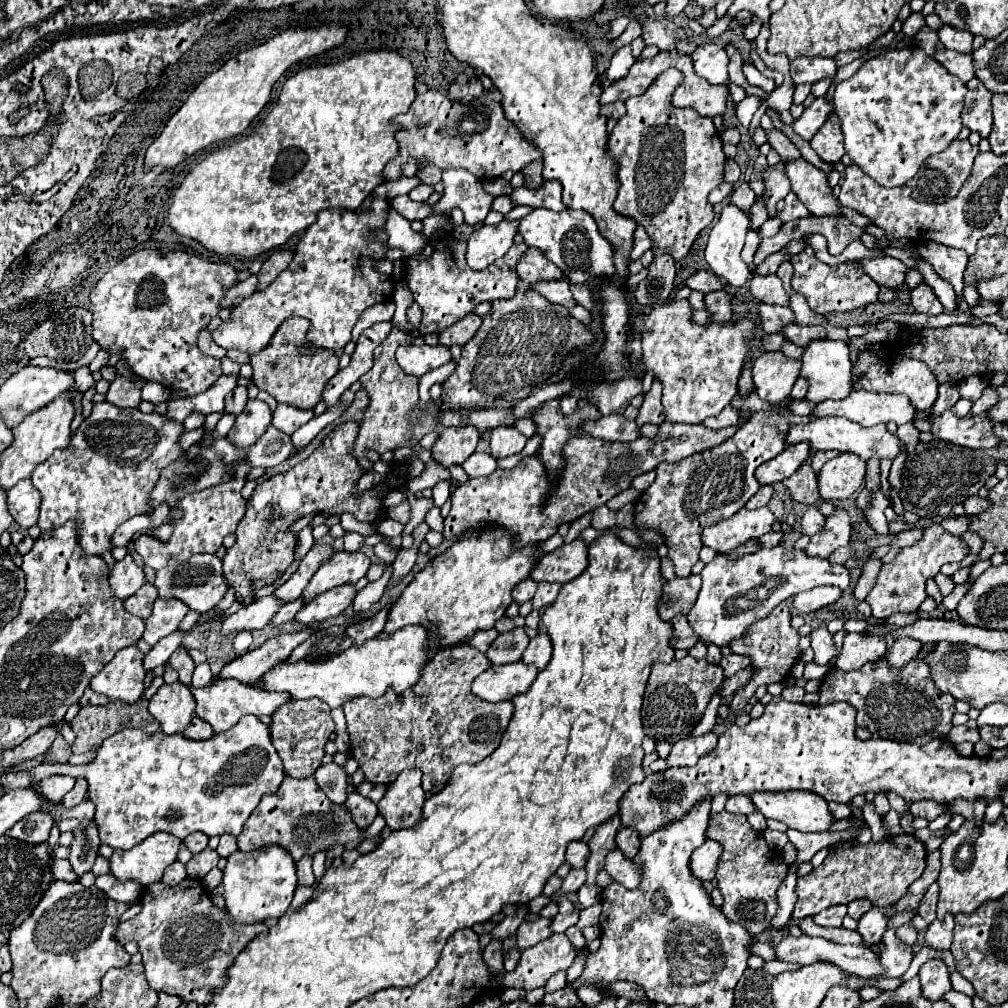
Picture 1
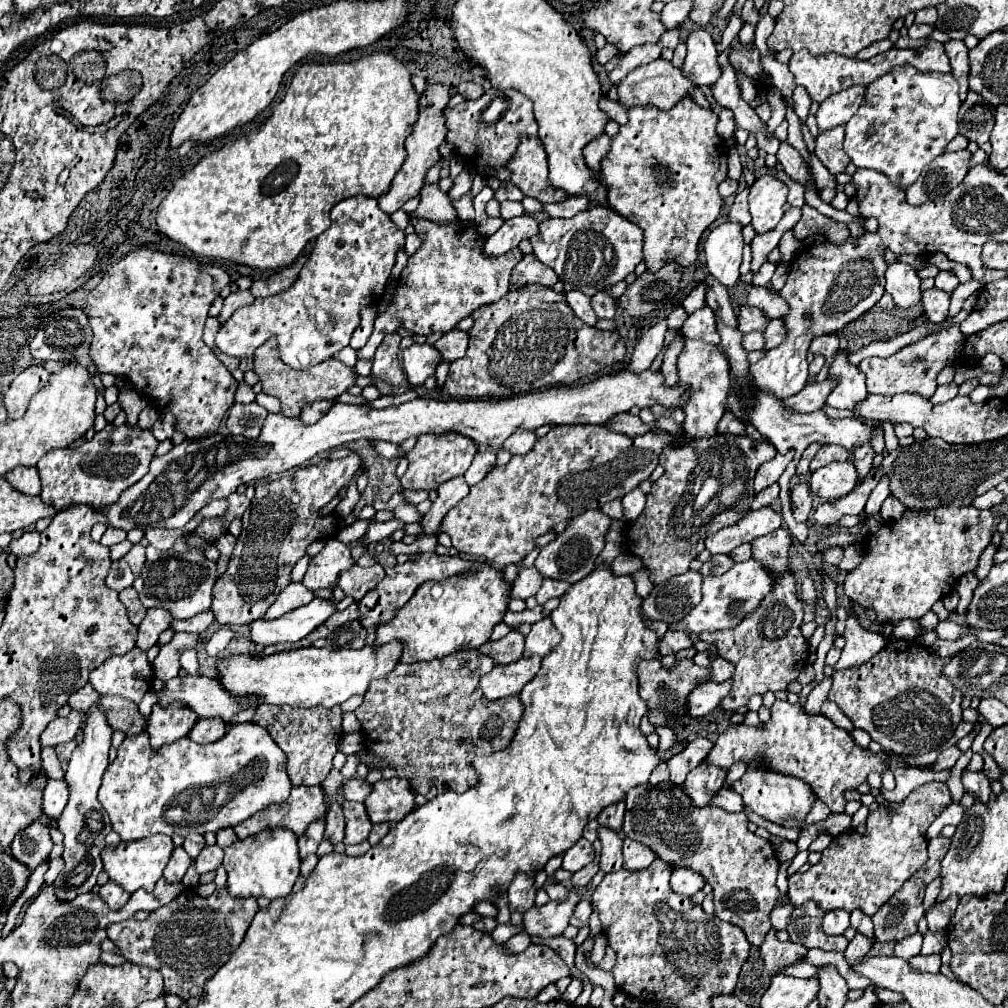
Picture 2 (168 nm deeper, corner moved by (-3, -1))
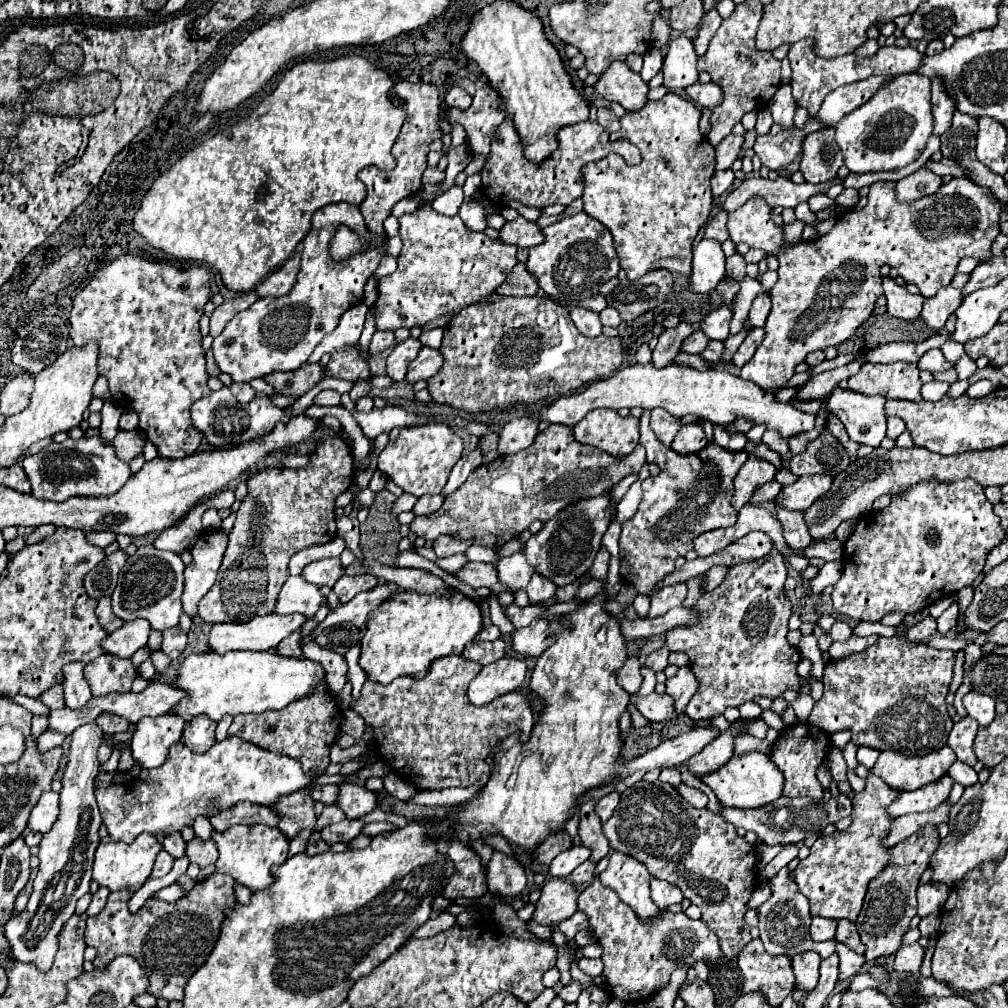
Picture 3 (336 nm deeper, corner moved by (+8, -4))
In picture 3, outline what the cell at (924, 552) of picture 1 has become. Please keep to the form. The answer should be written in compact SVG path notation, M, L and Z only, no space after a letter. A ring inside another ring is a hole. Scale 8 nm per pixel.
M958 480L958 482L920 482L920 484L914 484L912 488L908 488L908 492L902 492L900 496L892 496L890 506L886 506L884 510L878 510L878 512L872 510L872 512L868 512L868 514L858 518L858 524L856 524L852 536L844 542L844 556L842 556L842 564L844 564L842 570L844 572L842 572L840 580L834 584L834 592L832 592L834 608L840 614L846 614L846 616L850 616L854 620L864 620L864 622L880 622L880 618L884 614L894 612L894 610L902 610L906 614L916 614L918 610L928 608L934 600L950 596L950 594L956 594L964 586L972 586L972 582L978 578L978 574L984 568L988 552L992 548L996 548L1004 538L1006 536L1004 536L1004 532L1002 532L1002 528L998 524L998 516L994 514L992 504L986 500L984 488L978 482L974 482L974 480Z

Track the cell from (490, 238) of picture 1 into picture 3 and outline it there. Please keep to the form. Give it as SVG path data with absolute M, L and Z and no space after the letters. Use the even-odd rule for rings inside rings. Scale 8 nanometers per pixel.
M518 216L516 220L504 224L504 228L500 230L500 242L514 244L520 248L530 248L530 246L542 244L544 234L536 222L528 222L526 218Z

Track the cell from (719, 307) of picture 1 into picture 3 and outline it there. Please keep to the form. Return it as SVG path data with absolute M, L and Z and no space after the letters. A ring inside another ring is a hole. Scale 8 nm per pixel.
M696 330L694 334L690 334L690 336L684 340L682 352L686 352L686 354L698 354L698 352L704 350L704 346L706 346L708 342L710 342L710 340L704 336L704 332Z

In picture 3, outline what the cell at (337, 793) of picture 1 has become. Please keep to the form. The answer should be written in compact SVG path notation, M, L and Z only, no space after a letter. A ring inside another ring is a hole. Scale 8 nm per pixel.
M344 819L342 822L326 826L320 834L322 834L322 838L324 838L328 844L334 844L334 842L350 842L350 840L354 840L358 834L362 833L363 824L364 823L358 819Z

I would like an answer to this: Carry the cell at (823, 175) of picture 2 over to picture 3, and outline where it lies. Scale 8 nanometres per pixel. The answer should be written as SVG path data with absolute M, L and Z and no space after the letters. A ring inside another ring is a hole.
M818 194L818 196L812 196L812 200L808 200L808 206L812 212L820 212L826 208L834 208L836 202L832 198L828 198L826 194Z

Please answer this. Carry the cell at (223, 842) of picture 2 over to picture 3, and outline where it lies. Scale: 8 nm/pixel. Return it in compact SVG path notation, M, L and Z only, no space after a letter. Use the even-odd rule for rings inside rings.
M199 815L194 824L192 824L192 828L194 828L194 832L196 832L196 836L198 838L202 838L202 840L208 840L210 838L210 834L212 834L212 826L208 824L208 818L203 815Z

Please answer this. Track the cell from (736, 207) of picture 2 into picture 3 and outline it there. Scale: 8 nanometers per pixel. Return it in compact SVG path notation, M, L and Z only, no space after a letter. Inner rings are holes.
M718 212L712 220L710 220L710 224L706 226L706 230L704 230L704 238L708 238L708 240L716 240L716 242L724 242L724 240L728 240L728 228L726 228L726 220L728 220L728 212Z

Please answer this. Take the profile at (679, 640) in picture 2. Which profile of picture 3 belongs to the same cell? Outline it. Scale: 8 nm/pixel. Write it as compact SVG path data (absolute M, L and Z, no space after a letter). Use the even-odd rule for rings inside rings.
M662 646L660 650L654 650L652 654L648 654L644 666L646 666L646 668L652 668L654 672L664 670L664 668L668 666L668 654L670 654L670 650L668 650L666 646Z

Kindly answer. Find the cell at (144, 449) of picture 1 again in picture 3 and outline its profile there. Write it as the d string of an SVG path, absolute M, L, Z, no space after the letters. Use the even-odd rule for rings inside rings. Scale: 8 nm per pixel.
M100 436L80 438L58 444L52 442L38 454L22 460L22 468L32 484L32 494L42 500L66 500L70 496L108 496L118 492L132 476L130 466L114 454L112 444L104 444Z

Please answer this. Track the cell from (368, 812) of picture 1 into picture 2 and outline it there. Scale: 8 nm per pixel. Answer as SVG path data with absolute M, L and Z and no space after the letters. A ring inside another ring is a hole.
M345 801L343 803L343 813L345 813L345 839L343 843L345 845L351 845L351 843L363 843L367 841L369 833L371 833L371 819L367 817L367 809L363 803L351 803L351 801Z

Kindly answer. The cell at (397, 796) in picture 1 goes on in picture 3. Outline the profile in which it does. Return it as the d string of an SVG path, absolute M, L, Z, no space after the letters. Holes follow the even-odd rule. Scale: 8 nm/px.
M340 784L340 796L336 798L336 806L346 814L346 818L360 818L376 808L376 794L358 784Z

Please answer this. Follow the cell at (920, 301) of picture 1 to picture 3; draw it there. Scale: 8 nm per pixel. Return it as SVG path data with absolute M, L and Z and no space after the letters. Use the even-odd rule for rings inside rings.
M952 286L942 288L936 296L926 298L924 300L924 308L922 308L922 320L934 328L934 330L942 330L946 320L956 312L956 308L962 304L964 294Z

